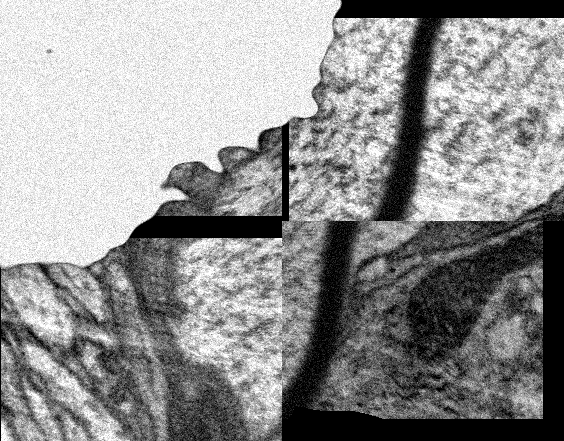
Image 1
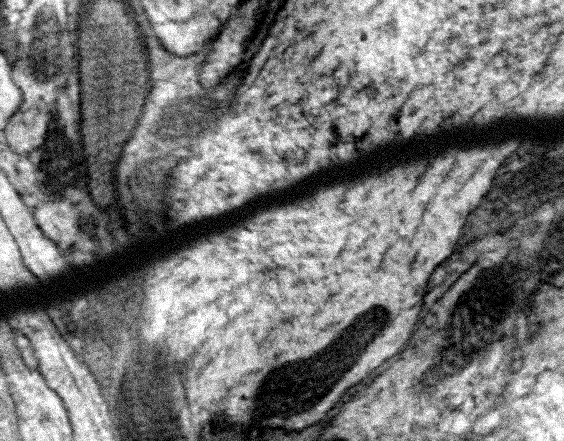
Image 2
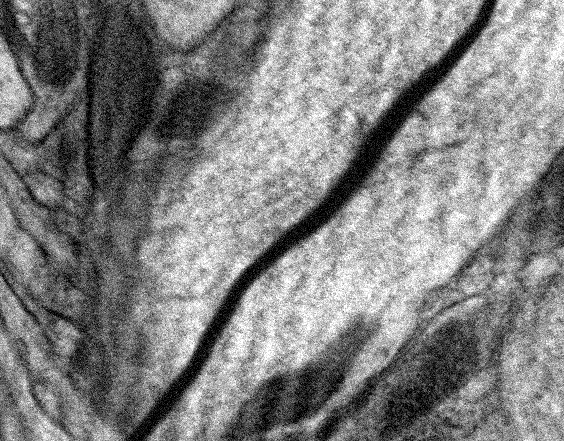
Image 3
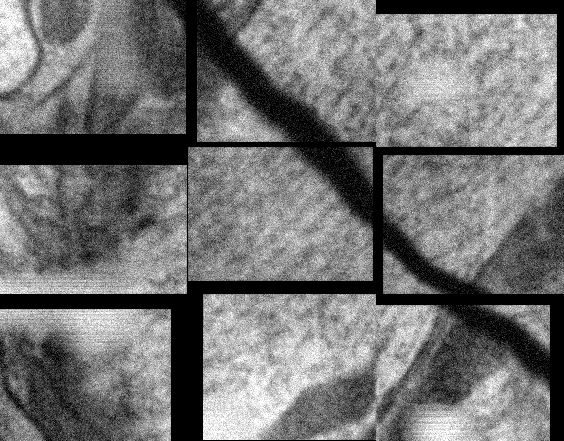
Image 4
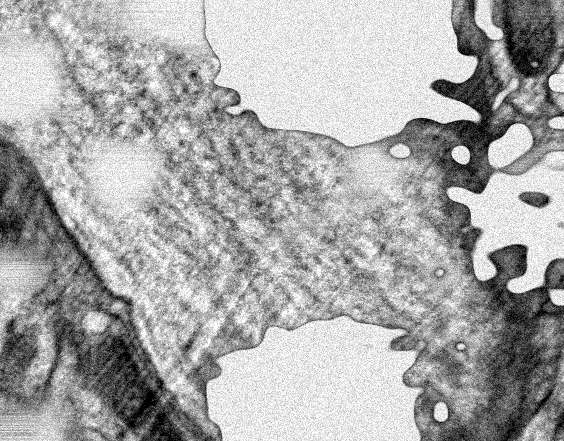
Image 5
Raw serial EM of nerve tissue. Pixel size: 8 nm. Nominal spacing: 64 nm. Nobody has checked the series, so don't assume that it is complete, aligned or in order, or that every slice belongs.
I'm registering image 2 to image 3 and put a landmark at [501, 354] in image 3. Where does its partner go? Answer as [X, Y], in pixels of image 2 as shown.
[508, 326]

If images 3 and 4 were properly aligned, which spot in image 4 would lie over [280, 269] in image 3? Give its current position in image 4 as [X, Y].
[316, 248]

